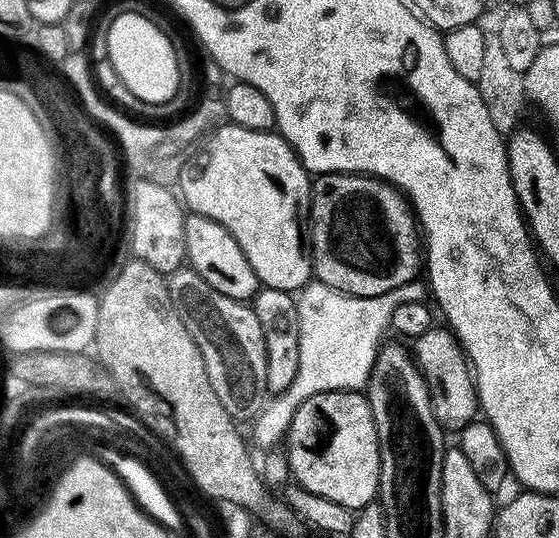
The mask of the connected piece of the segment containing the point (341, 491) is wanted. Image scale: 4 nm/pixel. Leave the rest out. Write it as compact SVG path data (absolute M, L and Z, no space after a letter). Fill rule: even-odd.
M360 391L315 393L313 397L307 398L294 413L288 435L283 440L283 451L288 457L290 477L311 494L331 498L331 502L339 502L339 506L354 510L366 508L378 499L381 487L379 438L371 406Z

